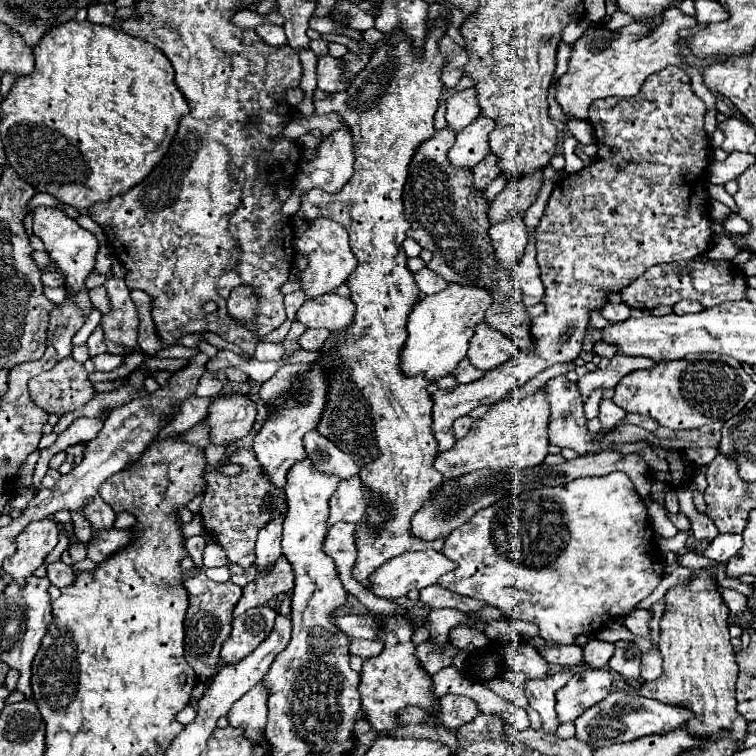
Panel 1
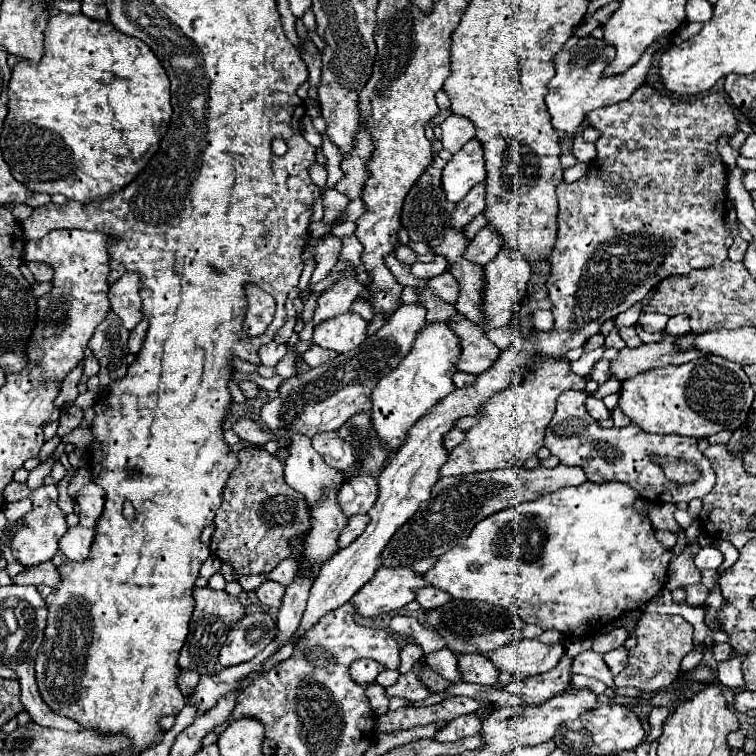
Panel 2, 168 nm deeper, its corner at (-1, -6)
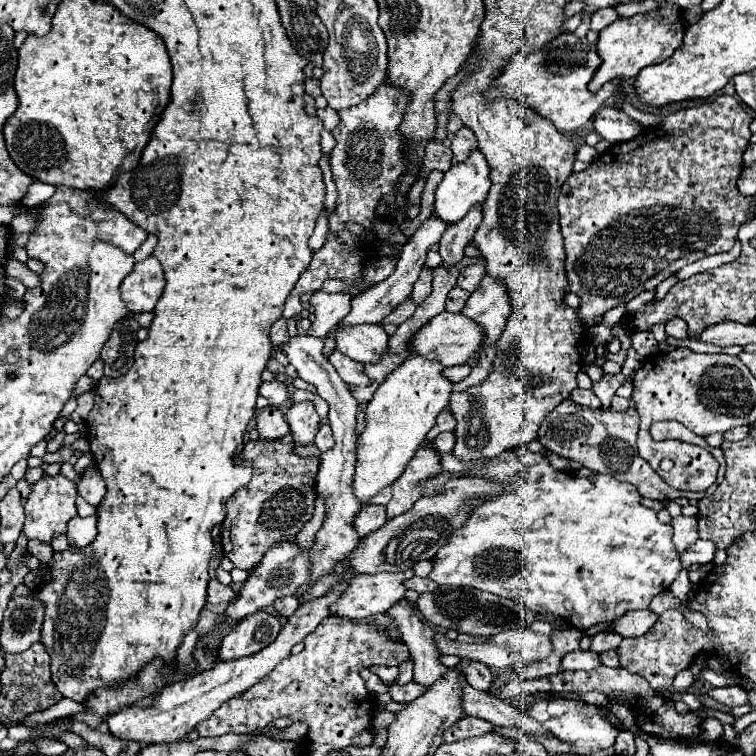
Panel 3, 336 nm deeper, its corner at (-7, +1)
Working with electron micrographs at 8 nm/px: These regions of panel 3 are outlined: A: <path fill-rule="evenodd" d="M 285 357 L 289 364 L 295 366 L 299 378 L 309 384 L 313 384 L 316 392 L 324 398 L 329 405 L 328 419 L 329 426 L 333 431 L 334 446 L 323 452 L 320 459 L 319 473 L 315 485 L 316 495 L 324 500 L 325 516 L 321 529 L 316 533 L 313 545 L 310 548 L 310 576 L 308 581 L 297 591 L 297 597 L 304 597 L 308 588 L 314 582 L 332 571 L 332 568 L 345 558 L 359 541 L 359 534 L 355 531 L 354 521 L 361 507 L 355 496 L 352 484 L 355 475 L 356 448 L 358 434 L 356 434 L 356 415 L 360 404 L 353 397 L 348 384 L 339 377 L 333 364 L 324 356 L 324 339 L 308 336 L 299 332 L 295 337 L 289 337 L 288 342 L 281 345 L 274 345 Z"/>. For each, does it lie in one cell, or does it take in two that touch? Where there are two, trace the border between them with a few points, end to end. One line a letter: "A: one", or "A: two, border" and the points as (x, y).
A: one

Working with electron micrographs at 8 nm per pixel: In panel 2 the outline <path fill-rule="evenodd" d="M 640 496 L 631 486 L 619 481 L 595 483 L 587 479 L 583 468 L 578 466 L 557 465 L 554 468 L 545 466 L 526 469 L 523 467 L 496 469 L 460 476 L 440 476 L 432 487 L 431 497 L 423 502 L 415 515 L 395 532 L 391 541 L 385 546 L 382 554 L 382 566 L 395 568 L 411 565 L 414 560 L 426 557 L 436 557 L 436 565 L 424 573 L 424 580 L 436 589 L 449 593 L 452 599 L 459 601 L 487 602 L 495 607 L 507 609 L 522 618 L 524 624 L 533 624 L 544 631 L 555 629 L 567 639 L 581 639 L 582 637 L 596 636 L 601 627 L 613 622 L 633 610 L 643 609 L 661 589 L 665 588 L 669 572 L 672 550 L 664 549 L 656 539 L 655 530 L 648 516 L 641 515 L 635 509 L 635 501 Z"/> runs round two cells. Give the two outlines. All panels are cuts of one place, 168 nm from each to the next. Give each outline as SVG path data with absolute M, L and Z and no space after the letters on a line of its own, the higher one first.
M562 464L554 468L541 466L536 467L536 469L526 469L511 466L510 468L489 470L468 475L440 476L435 486L432 487L429 500L423 502L415 512L415 515L395 532L391 541L388 541L388 545L385 546L382 554L382 566L395 568L411 565L414 560L421 558L439 558L443 553L447 553L447 551L465 540L470 535L476 523L479 523L482 519L486 519L489 515L496 513L496 511L502 511L504 508L537 500L541 495L553 493L556 489L581 485L585 481L588 481L588 479L583 468Z
M585 481L581 485L556 489L553 493L541 495L537 500L514 505L514 507L504 508L496 511L486 519L482 519L475 524L470 535L453 549L443 553L436 561L436 565L424 573L424 580L436 589L442 589L449 593L452 599L459 601L481 601L487 602L495 607L507 609L508 612L515 613L522 618L524 624L533 624L541 627L544 631L555 629L563 634L567 639L581 639L582 637L596 636L601 631L601 627L613 622L619 622L620 618L633 610L643 609L647 602L651 601L661 589L665 588L667 575L669 572L672 550L664 549L656 539L655 530L648 516L641 515L635 509L635 501L640 496L631 486L619 481L609 481L595 483Z

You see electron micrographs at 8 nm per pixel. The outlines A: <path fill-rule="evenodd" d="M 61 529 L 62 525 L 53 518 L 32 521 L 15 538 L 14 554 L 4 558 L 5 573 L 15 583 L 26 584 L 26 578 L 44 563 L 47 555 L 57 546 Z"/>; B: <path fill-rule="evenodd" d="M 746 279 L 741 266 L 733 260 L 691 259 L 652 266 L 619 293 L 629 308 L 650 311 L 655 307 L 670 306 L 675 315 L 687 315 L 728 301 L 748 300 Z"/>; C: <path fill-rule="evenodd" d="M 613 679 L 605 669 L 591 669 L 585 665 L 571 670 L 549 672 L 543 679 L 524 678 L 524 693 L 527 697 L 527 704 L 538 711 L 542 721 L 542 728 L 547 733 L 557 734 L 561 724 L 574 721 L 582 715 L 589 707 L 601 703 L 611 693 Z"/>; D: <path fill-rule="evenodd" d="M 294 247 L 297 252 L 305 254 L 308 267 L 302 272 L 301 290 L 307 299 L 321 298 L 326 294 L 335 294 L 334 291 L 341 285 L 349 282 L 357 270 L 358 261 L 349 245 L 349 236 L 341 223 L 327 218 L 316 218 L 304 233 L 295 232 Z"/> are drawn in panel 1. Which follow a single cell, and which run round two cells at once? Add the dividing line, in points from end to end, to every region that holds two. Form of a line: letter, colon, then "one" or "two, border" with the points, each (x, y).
A: one
B: two, border (672, 307), (683, 299), (697, 300), (705, 307)
C: two, border (572, 671), (571, 676), (554, 696), (554, 710), (560, 724)
D: one

